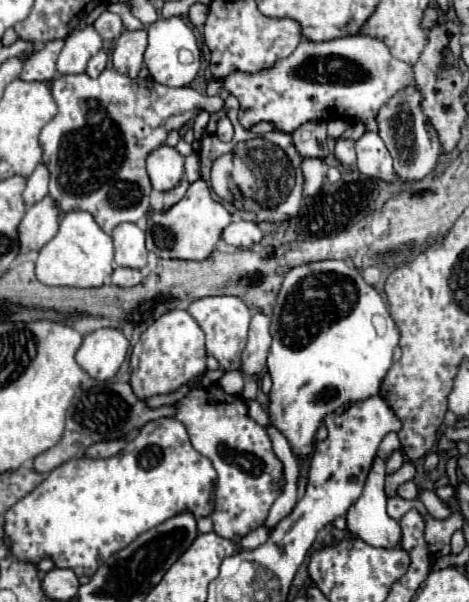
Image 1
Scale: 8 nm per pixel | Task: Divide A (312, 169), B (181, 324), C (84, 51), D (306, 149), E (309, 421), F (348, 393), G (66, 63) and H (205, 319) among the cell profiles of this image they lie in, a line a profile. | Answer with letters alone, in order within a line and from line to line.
A
B
C G
D
E F
H

